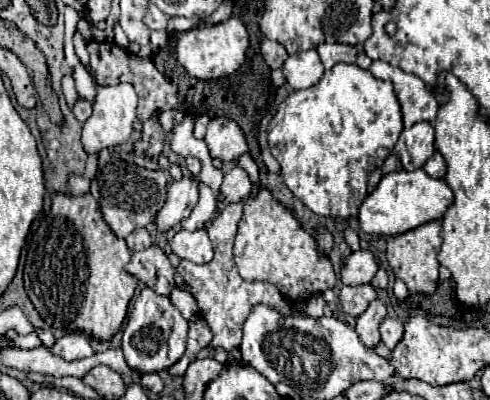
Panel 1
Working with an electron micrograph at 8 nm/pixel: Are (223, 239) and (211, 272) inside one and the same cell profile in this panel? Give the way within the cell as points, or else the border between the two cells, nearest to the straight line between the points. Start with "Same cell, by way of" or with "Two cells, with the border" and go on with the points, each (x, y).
Same cell, by way of (225, 256)

